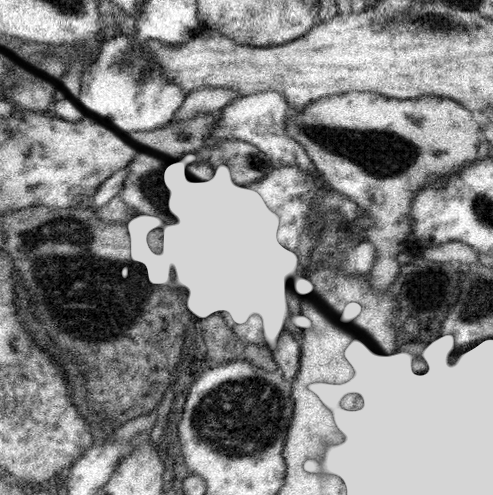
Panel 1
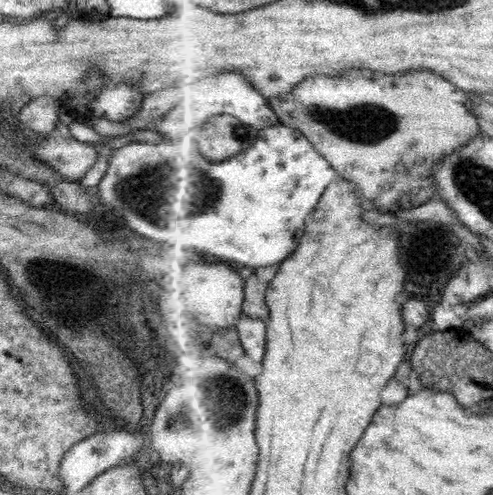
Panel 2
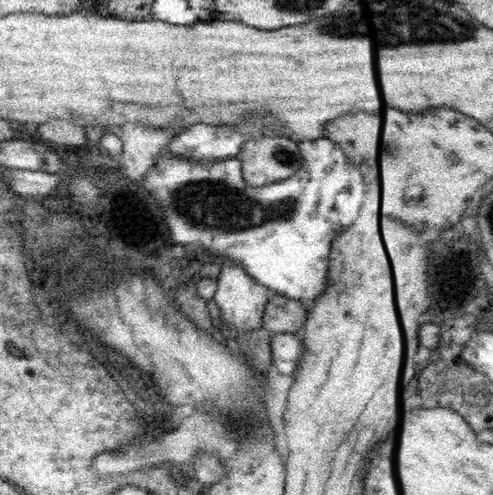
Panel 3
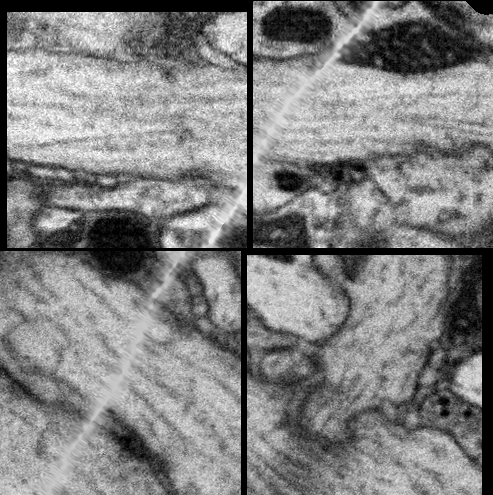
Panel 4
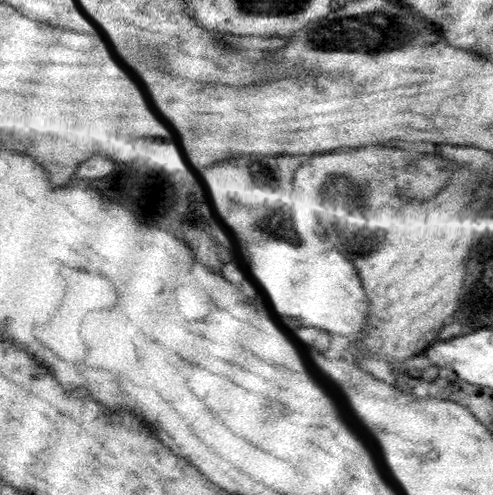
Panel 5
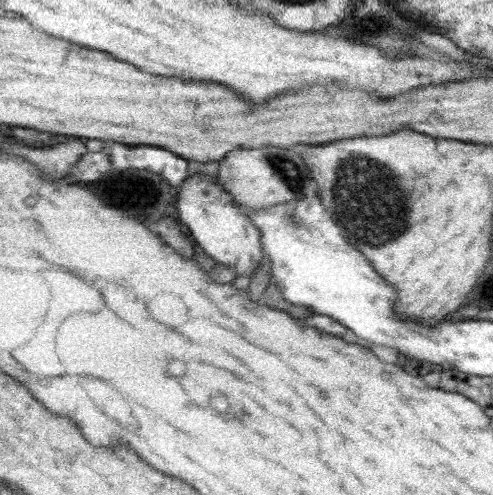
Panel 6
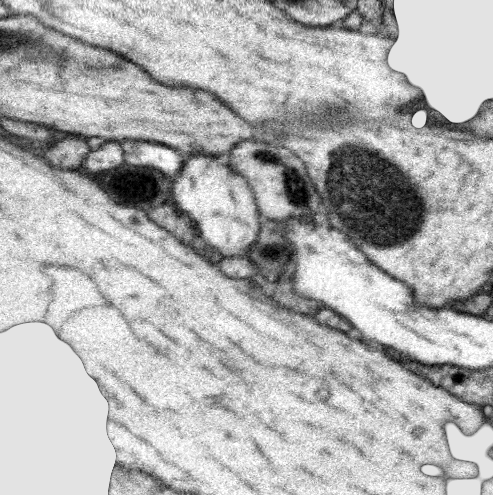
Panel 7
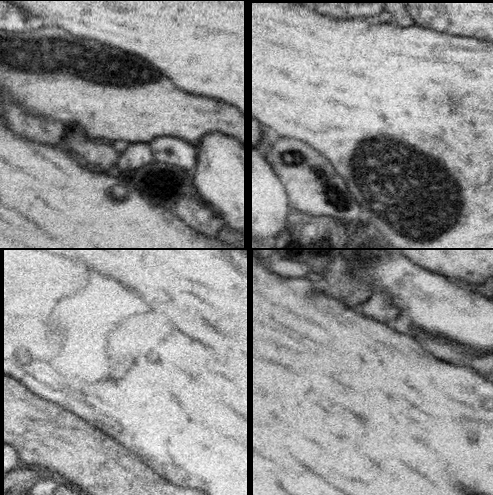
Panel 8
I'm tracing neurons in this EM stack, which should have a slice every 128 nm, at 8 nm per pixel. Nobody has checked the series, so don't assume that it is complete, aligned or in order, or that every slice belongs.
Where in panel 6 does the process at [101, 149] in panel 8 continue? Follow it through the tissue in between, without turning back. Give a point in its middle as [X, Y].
[55, 162]

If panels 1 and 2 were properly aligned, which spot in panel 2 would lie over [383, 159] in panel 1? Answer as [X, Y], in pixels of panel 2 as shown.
[363, 127]

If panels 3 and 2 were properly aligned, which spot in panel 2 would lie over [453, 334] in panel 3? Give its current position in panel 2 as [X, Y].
[445, 305]

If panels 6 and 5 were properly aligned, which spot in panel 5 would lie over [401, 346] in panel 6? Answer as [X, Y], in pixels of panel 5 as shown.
[393, 356]

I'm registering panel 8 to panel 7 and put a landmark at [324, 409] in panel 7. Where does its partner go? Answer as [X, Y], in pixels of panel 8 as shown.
[367, 406]

